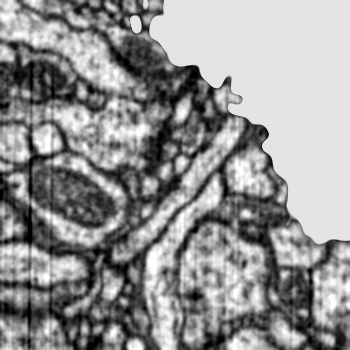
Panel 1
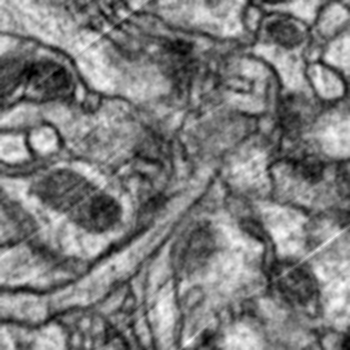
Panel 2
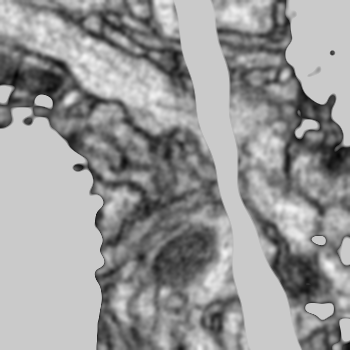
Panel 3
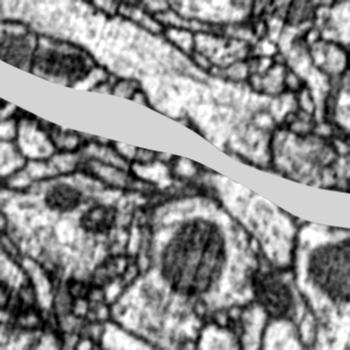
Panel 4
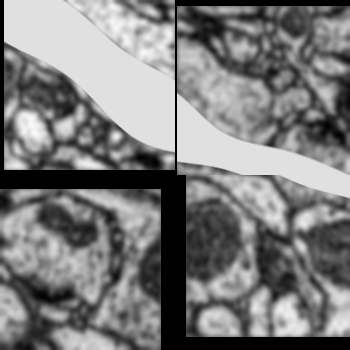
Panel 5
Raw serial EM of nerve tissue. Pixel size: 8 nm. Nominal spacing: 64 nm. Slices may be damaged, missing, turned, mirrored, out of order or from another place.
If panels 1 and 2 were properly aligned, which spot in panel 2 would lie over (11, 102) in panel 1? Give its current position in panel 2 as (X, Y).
(13, 103)

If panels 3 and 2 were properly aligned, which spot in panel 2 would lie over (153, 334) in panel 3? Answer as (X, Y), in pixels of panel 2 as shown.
(174, 336)

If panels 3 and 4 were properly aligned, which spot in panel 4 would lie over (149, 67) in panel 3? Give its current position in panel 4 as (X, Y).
(165, 46)

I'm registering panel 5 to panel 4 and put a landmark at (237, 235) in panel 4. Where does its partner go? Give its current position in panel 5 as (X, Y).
(247, 217)

